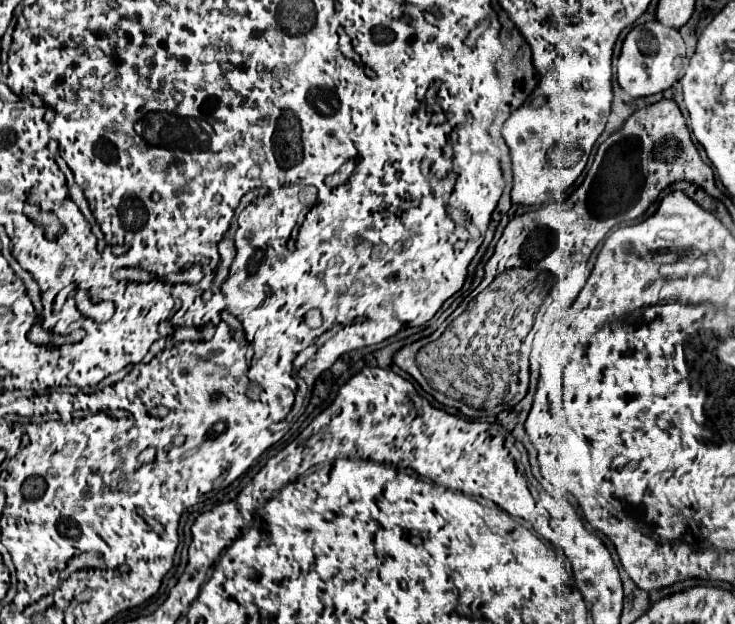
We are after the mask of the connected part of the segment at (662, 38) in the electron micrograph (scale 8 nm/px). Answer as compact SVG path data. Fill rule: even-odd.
M652 19L642 25L634 25L620 49L620 57L616 63L618 83L630 97L646 97L668 89L676 79L684 65L686 45L680 33L674 27L666 27L660 21Z

